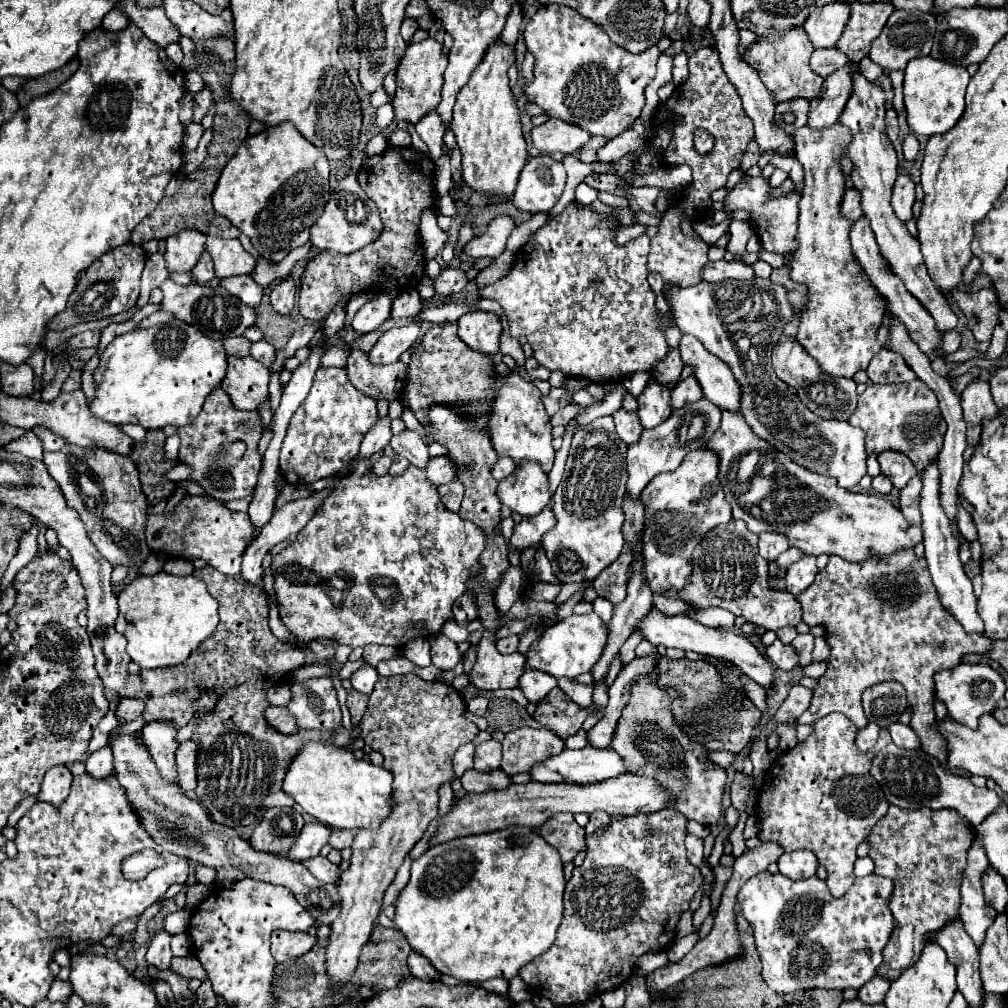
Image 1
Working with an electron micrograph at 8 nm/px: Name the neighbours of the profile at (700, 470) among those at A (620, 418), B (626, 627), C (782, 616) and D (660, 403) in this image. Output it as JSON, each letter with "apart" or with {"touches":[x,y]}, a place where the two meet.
{"A":"apart","B":{"touches":[643,575]},"C":{"touches":[692,554]},"D":"apart"}

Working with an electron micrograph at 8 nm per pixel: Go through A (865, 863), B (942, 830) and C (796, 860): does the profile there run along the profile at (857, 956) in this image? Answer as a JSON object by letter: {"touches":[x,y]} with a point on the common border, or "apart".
{"A":{"touches":[863,876]},"B":{"touches":[890,911]},"C":{"touches":[795,880]}}

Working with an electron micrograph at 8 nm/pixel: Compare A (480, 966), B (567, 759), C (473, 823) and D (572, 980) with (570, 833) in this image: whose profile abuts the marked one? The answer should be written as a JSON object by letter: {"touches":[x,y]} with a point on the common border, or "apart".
{"A":{"touches":[550,844]},"B":"apart","C":{"touches":[552,816]},"D":{"touches":[585,842]}}

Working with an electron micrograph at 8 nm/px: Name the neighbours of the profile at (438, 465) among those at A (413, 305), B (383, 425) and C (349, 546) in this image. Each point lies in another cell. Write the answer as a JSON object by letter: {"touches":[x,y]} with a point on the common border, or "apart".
{"A":"apart","B":"apart","C":{"touches":[429,479]}}

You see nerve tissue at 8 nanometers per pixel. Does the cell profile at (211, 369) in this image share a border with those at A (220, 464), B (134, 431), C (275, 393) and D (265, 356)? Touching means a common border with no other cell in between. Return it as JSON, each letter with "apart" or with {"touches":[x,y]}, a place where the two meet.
{"A":{"touches":[200,410]},"B":{"touches":[134,423]},"C":"apart","D":"apart"}

